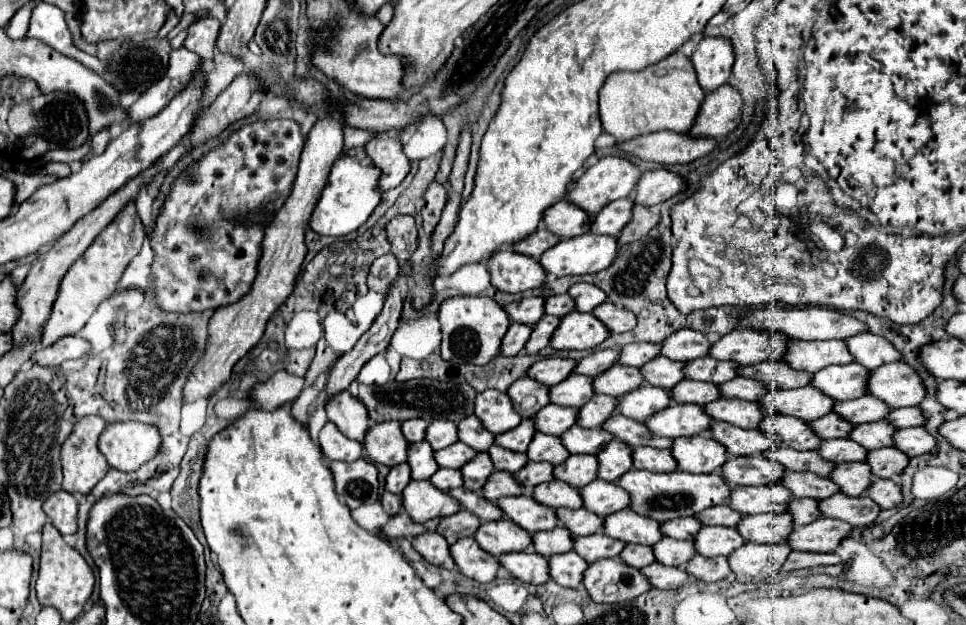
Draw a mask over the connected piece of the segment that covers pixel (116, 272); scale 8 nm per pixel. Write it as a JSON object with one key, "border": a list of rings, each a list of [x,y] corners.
{"border":[[[127,204],[127,208],[119,212],[119,218],[115,218],[111,226],[107,226],[103,234],[99,234],[99,238],[95,238],[95,242],[87,248],[87,252],[63,276],[57,300],[53,302],[51,308],[51,316],[41,330],[43,346],[51,346],[63,336],[75,336],[81,332],[81,328],[87,324],[91,314],[99,308],[99,304],[109,300],[117,292],[121,276],[129,266],[129,262],[139,254],[143,240],[145,240],[145,228],[139,220],[135,204]]]}

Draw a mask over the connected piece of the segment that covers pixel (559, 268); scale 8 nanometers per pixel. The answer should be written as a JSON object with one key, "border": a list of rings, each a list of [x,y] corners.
{"border":[[[587,232],[575,238],[559,240],[541,256],[539,262],[547,274],[555,274],[557,278],[595,274],[613,262],[617,248],[619,246],[613,236],[597,236]]]}

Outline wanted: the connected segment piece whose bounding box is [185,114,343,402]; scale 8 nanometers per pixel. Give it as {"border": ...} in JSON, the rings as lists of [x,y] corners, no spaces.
{"border":[[[327,114],[317,124],[307,136],[305,148],[301,152],[301,162],[299,162],[299,172],[293,184],[293,190],[281,210],[277,212],[275,220],[271,226],[265,230],[263,238],[263,254],[259,258],[259,268],[257,268],[257,278],[251,286],[251,290],[237,302],[221,306],[215,310],[211,322],[209,322],[209,342],[207,342],[207,352],[203,360],[195,366],[193,374],[189,376],[185,384],[185,402],[193,402],[197,398],[211,396],[215,388],[225,384],[231,376],[233,366],[261,340],[265,334],[267,320],[271,314],[287,300],[287,296],[293,292],[295,276],[301,268],[301,262],[307,254],[303,236],[307,228],[307,220],[319,200],[319,194],[325,186],[327,172],[331,170],[331,164],[339,158],[341,148],[343,148],[343,124],[335,118],[339,114]]]}

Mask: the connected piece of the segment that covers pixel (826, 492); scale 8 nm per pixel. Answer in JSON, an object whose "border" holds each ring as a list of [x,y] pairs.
{"border":[[[785,472],[781,484],[785,488],[789,488],[795,498],[807,496],[807,498],[815,498],[815,500],[825,500],[825,498],[829,498],[829,496],[833,496],[833,494],[839,492],[839,486],[831,478],[821,478],[815,472]]]}

